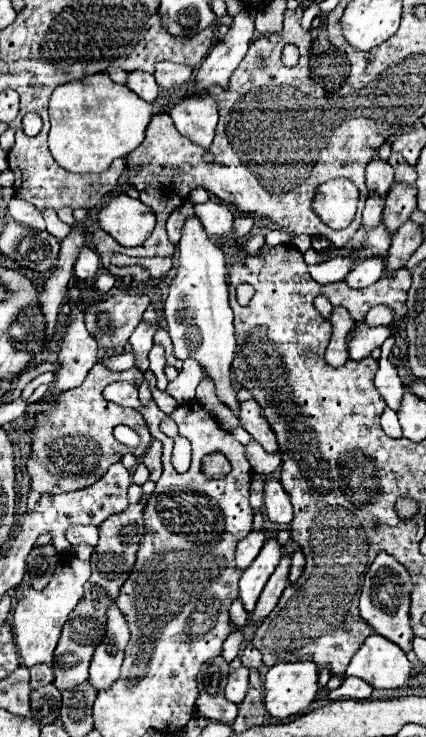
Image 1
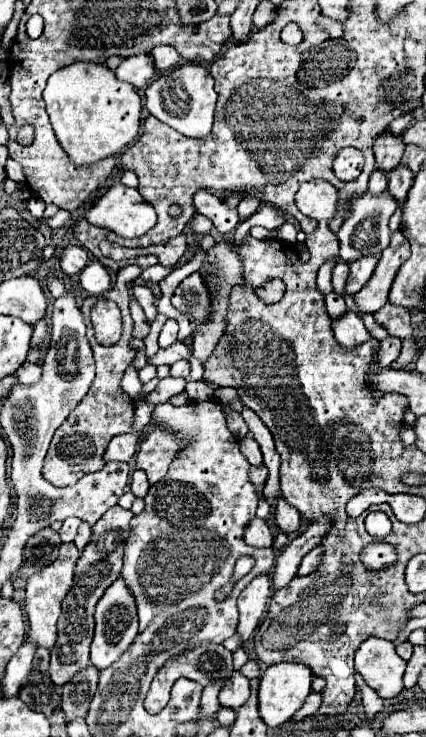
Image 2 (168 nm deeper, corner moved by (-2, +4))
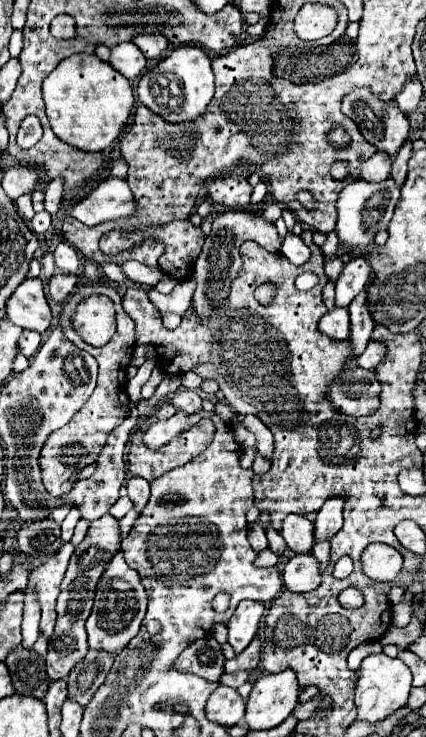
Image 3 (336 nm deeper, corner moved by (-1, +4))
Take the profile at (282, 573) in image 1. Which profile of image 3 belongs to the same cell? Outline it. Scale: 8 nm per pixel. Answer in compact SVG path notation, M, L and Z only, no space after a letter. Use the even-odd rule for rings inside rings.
M335 496L329 498L317 512L313 540L315 542L331 540L341 530L341 526L343 526L343 498Z

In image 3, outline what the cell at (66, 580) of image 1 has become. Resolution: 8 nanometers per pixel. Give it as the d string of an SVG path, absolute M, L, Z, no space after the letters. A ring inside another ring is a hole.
M67 542L63 548L45 564L35 568L29 574L29 586L35 590L37 600L41 604L41 632L51 638L55 628L55 600L61 592L61 582L73 554L73 544Z

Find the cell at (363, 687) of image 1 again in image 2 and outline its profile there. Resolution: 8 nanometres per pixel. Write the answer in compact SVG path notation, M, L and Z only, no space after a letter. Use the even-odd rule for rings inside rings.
M356 674L356 686L358 686L358 690L360 690L360 698L362 698L362 704L364 704L364 710L366 710L366 714L378 714L378 712L382 712L382 708L384 708L384 702L382 702L382 698L370 688L370 686L366 686L366 682L362 680L362 676L360 674Z

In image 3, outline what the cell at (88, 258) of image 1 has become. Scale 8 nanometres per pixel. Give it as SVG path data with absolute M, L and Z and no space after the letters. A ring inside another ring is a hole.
M61 242L55 248L55 266L65 272L65 274L77 274L79 270L79 256L75 252L75 248L67 242Z

